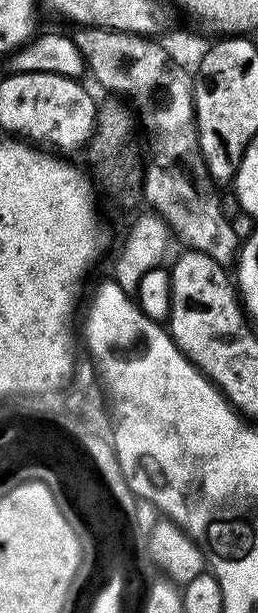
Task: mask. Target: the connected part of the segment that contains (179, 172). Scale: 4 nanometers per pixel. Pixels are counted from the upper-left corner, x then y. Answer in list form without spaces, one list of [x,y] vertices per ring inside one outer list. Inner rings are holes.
[[[78,27],[72,38],[82,53],[87,65],[87,72],[101,84],[110,88],[110,93],[129,92],[129,96],[141,107],[139,124],[143,136],[149,139],[147,159],[144,161],[145,178],[143,181],[143,197],[150,204],[154,213],[163,218],[171,229],[172,235],[185,243],[186,249],[207,254],[207,258],[215,258],[215,262],[229,266],[237,256],[237,232],[231,221],[225,217],[221,209],[221,196],[218,185],[211,178],[205,165],[203,154],[199,150],[197,137],[197,115],[193,105],[193,76],[181,69],[167,56],[156,39],[148,35],[137,35],[131,32],[120,32],[115,29],[97,27]],[[157,92],[165,92],[157,97]]]

